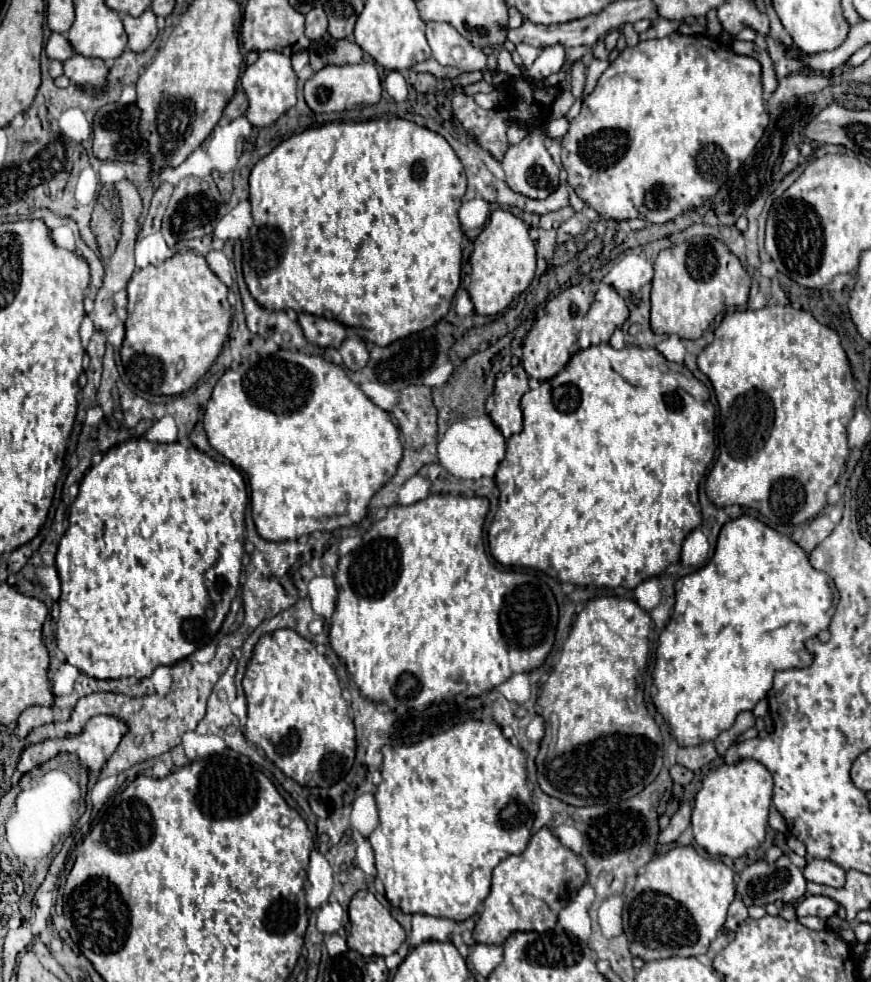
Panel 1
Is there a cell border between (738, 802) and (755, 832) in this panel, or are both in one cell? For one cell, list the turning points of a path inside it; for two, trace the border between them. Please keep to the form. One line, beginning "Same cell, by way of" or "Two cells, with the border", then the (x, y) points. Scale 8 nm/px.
Same cell, by way of (746, 817)

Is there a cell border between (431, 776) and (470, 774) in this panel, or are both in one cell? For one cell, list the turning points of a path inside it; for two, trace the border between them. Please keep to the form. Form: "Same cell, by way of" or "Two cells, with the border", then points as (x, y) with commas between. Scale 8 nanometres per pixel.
Same cell, by way of (454, 770)

